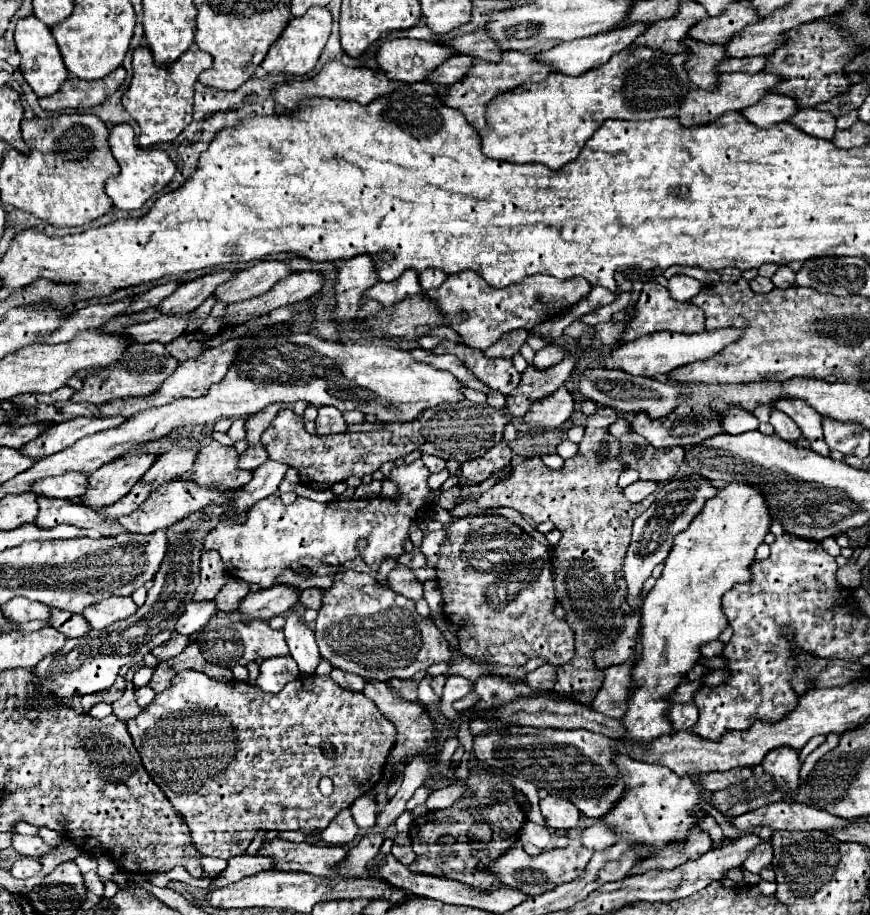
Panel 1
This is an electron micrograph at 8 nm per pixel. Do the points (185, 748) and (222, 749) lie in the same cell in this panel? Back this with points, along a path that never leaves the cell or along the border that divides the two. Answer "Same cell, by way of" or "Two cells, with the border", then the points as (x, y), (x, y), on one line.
Same cell, by way of (195, 746)

